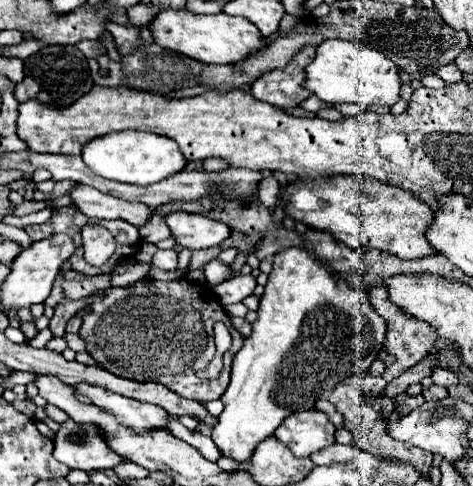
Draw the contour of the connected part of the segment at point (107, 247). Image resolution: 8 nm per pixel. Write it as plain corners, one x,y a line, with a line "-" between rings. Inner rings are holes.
86,224
82,228
82,238
84,238
84,258
90,265
103,265
115,251
115,237
102,226

